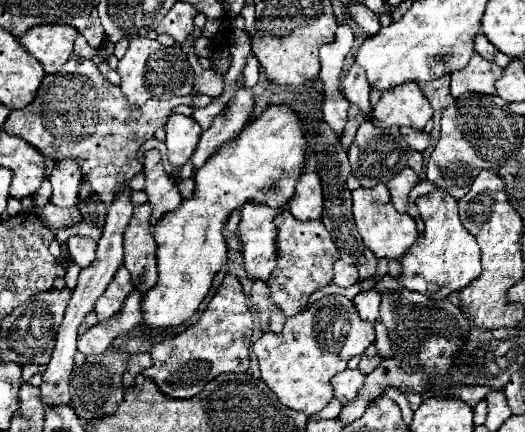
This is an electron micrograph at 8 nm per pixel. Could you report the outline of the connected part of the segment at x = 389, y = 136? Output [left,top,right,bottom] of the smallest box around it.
[348,120,408,188]

